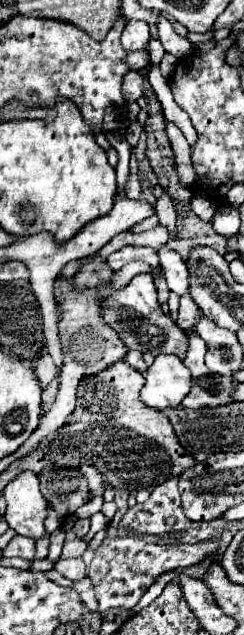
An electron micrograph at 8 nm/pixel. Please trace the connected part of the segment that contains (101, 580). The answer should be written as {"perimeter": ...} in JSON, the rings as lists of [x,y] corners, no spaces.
{"perimeter":[[[107,538],[95,552],[95,558],[91,560],[89,578],[95,586],[97,596],[97,614],[103,618],[115,616],[119,610],[133,608],[143,592],[155,582],[157,576],[161,576],[167,570],[177,568],[189,568],[193,564],[199,564],[205,556],[213,554],[219,548],[219,538],[209,538],[197,544],[171,544],[171,546],[159,546],[149,544],[139,538]]]}

